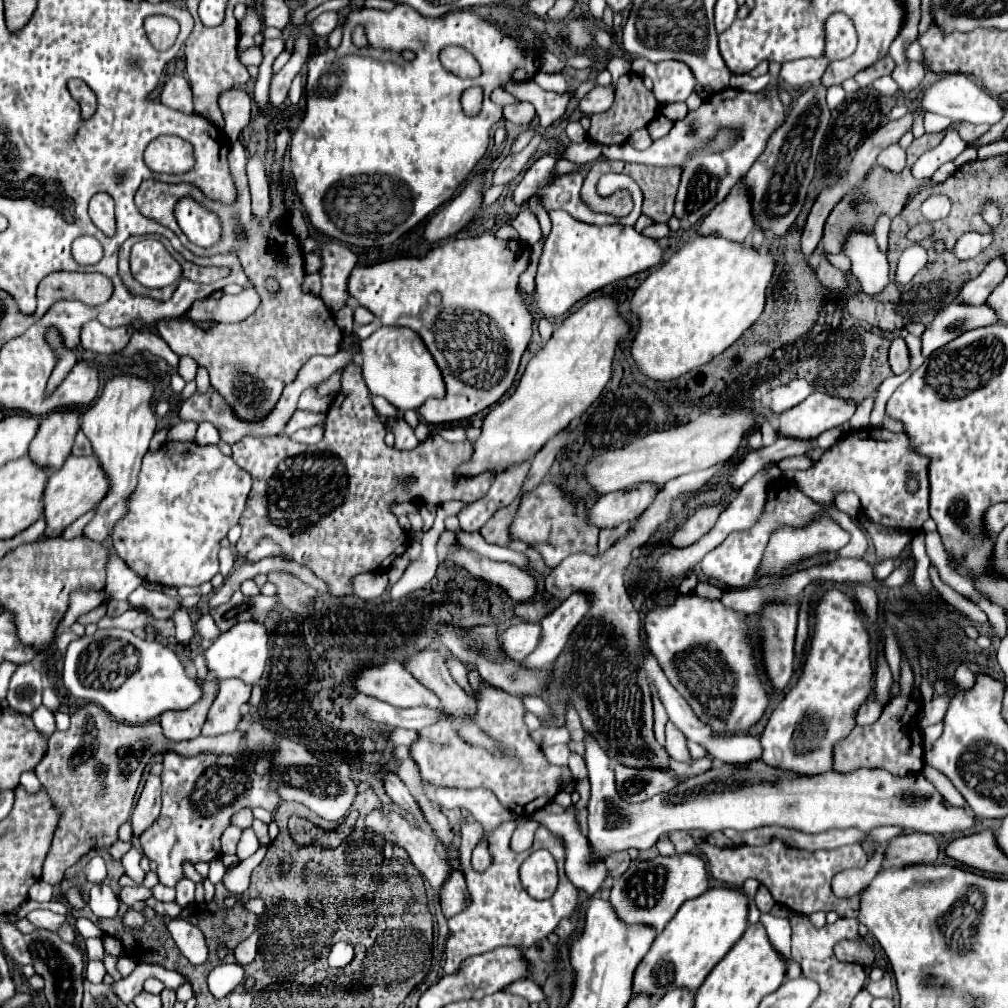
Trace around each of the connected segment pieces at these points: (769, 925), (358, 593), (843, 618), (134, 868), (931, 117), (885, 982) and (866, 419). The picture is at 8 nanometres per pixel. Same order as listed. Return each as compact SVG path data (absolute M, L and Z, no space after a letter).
M762 913L760 923L764 925L774 949L780 953L780 957L784 957L784 951L790 949L790 921L772 917L770 913Z
M384 571L360 573L352 579L354 597L360 597L360 599L376 599L384 593L386 587L388 587L388 575Z
M828 591L816 607L810 655L800 679L774 709L760 737L762 761L802 777L830 771L832 747L854 729L854 715L872 693L872 681L874 669L864 617L856 611L856 603L848 595Z
M132 847L132 849L122 857L122 865L124 865L124 869L126 869L126 875L132 877L136 883L142 883L142 879L144 879L144 871L140 869L140 859L142 859L142 853L140 853L136 847Z
M926 113L924 117L924 128L926 133L942 133L948 127L952 127L952 121L948 117L938 117L934 113Z
M885 971L884 979L882 981L878 981L878 983L872 983L872 985L866 985L864 989L872 995L872 997L888 997L888 999L892 999L893 992L893 980L892 974L888 971Z
M874 395L868 397L862 405L858 405L858 409L856 409L856 419L850 421L852 427L856 427L856 429L870 427L870 411L872 411L872 403L874 403Z

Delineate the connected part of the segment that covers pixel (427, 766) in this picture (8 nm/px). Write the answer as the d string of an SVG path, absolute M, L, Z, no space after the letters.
M476 671L468 673L470 683L474 689L480 691L478 705L478 723L480 727L500 741L506 747L512 747L516 751L516 759L506 757L492 757L488 751L484 751L478 745L470 745L464 739L458 737L454 731L450 717L444 715L444 719L424 731L420 731L420 741L414 745L412 757L418 763L422 777L432 787L464 787L464 789L476 789L486 787L490 789L498 801L516 815L530 815L538 809L542 809L560 789L560 775L570 775L568 767L556 767L546 761L538 745L530 739L528 727L524 723L524 705L518 697L512 697L504 693L502 689L486 685Z

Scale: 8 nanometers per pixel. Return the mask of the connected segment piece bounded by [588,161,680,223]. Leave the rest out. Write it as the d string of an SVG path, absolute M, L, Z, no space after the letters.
M596 161L588 173L588 183L598 183L604 173L624 173L630 175L642 193L646 195L644 213L652 217L656 223L668 221L674 209L674 197L680 183L680 169L662 169L662 167L646 167L624 161Z

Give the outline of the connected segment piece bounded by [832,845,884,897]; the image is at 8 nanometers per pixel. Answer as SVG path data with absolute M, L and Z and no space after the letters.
M878 845L874 857L866 863L866 867L862 869L850 869L850 871L842 871L834 877L832 881L832 889L838 897L850 897L850 895L856 895L864 885L868 885L876 875L878 871L882 869L882 857L884 857L884 847Z

